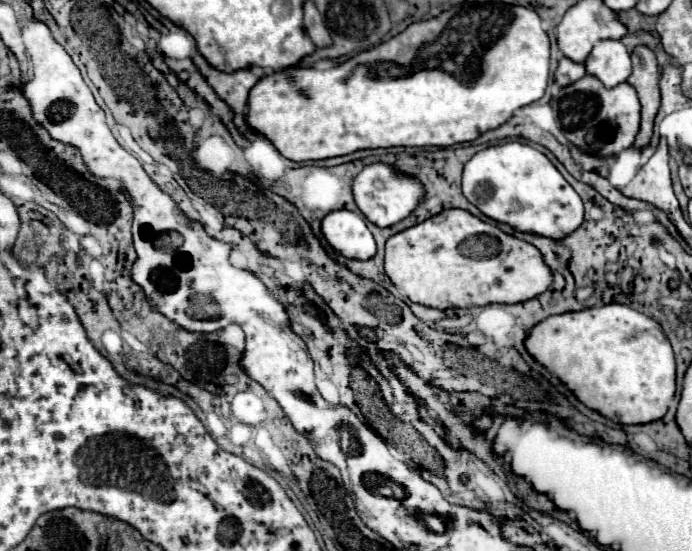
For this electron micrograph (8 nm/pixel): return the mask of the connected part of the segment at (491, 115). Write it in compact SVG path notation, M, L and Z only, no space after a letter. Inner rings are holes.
M460 3L454 5L452 9L440 13L438 17L432 17L428 21L418 21L408 25L402 33L396 37L376 45L370 51L362 51L356 57L344 61L338 67L318 71L318 69L282 69L268 73L262 77L256 87L250 91L248 99L248 123L254 127L258 133L266 135L266 139L272 141L272 145L292 161L318 161L318 159L328 159L328 157L338 157L338 155L348 155L358 149L376 149L376 147L448 147L454 143L464 143L464 141L474 141L480 133L496 129L504 125L508 119L512 119L514 111L520 107L526 107L534 101L538 101L548 85L550 77L550 39L546 31L542 29L542 19L538 17L536 11L520 5L506 5L506 3Z

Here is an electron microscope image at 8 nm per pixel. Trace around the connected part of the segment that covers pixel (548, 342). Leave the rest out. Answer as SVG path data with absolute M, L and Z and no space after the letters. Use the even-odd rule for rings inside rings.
M610 303L602 307L592 307L574 313L552 315L538 323L528 339L528 353L552 371L568 389L588 407L622 425L644 425L658 421L666 415L668 405L676 393L676 359L672 345L660 323L652 317L620 303Z

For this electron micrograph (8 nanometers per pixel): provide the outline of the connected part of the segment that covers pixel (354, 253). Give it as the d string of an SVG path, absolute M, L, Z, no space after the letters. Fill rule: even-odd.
M340 209L332 211L322 221L326 241L350 259L372 259L376 255L376 241L360 213Z

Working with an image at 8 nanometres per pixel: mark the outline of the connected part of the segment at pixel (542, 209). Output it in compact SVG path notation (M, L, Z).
M520 141L490 145L478 151L464 165L462 191L464 197L484 215L494 221L508 223L522 233L562 239L584 221L584 204L572 185L542 151Z

